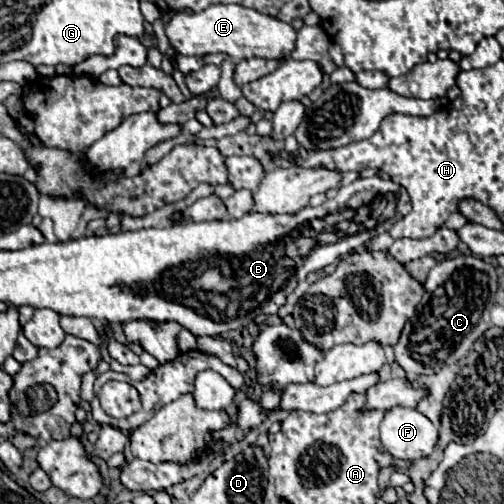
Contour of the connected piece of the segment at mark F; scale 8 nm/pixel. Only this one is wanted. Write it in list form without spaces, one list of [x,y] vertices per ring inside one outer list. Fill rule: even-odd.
[[[392,407],[380,423],[380,441],[396,457],[416,461],[432,453],[438,429],[432,421],[412,407]]]

